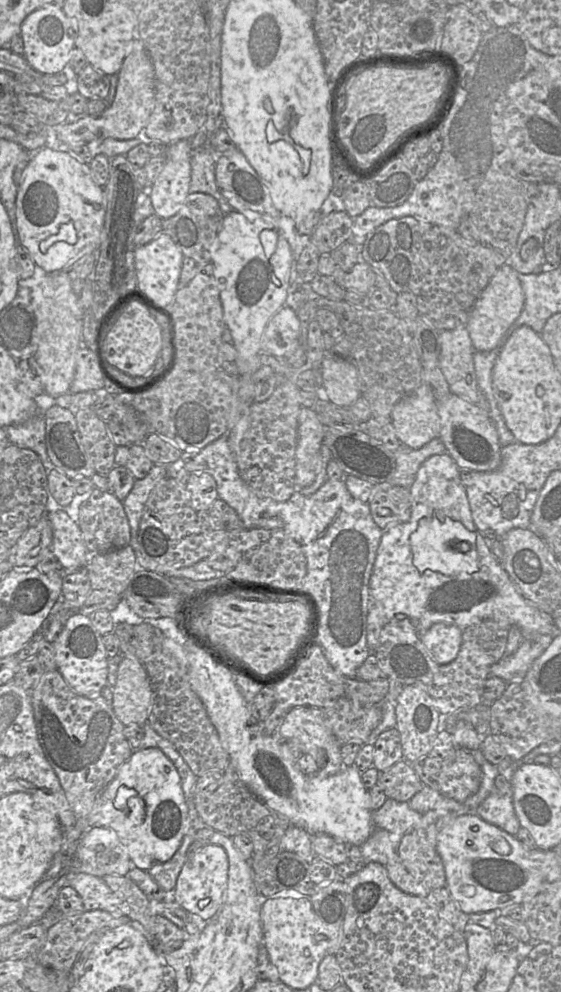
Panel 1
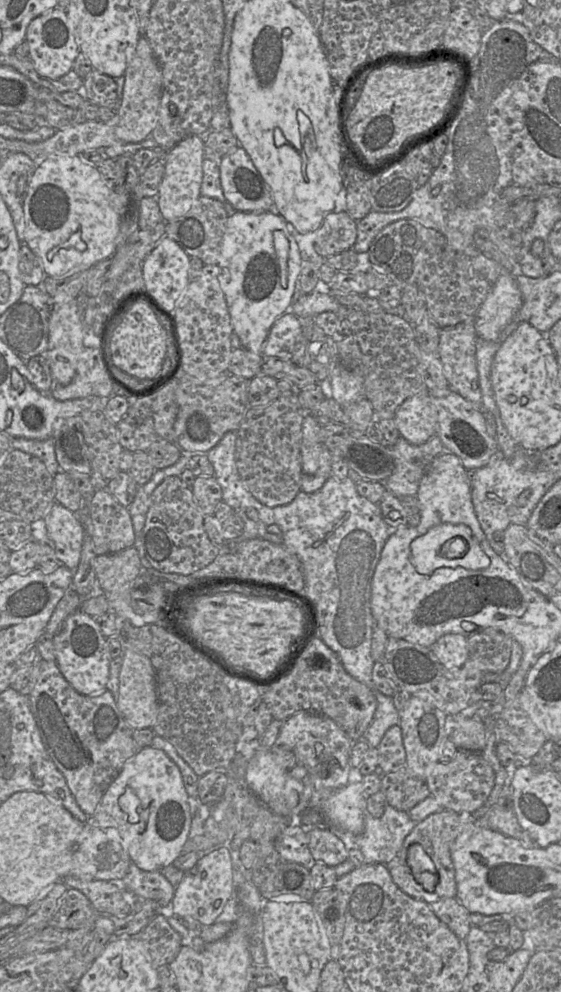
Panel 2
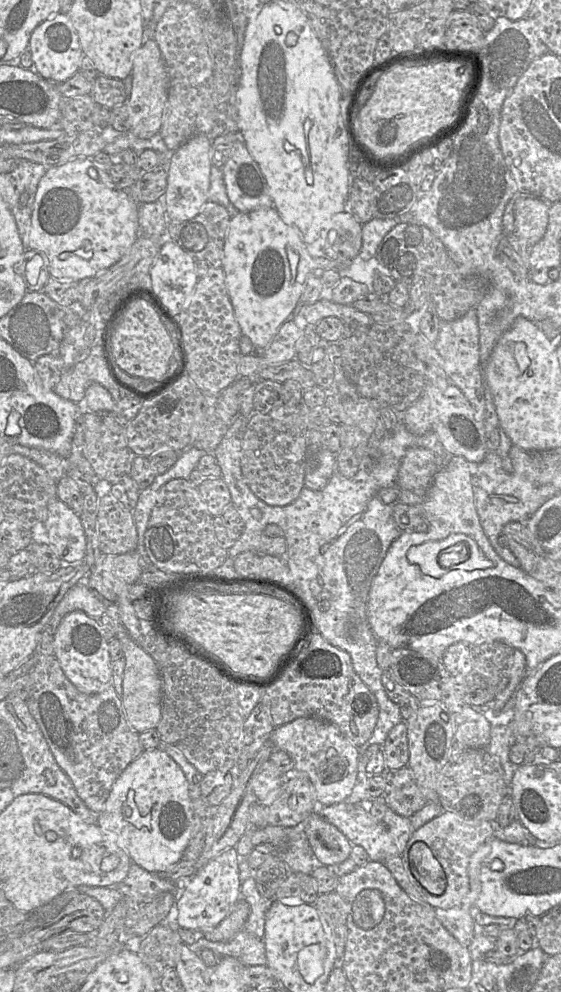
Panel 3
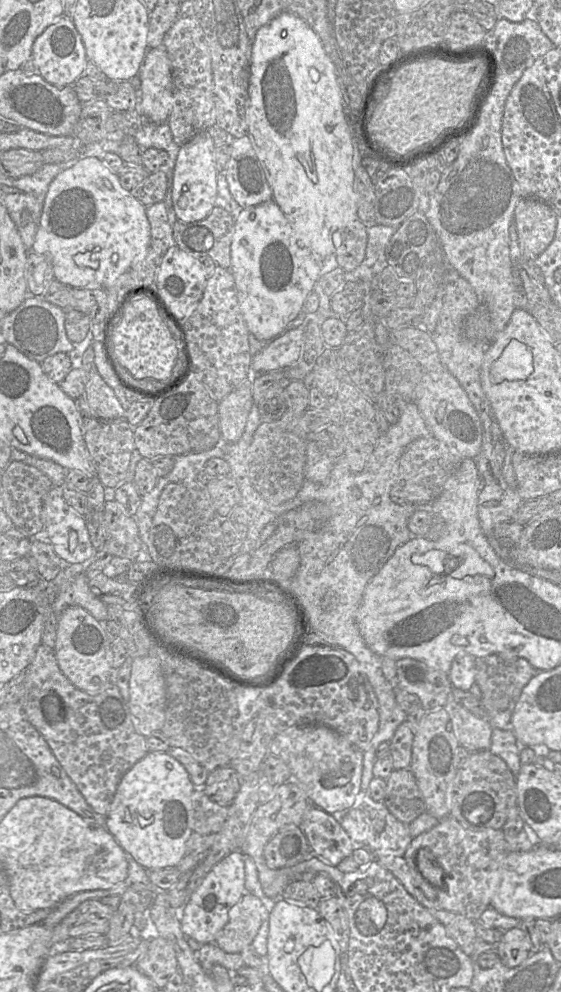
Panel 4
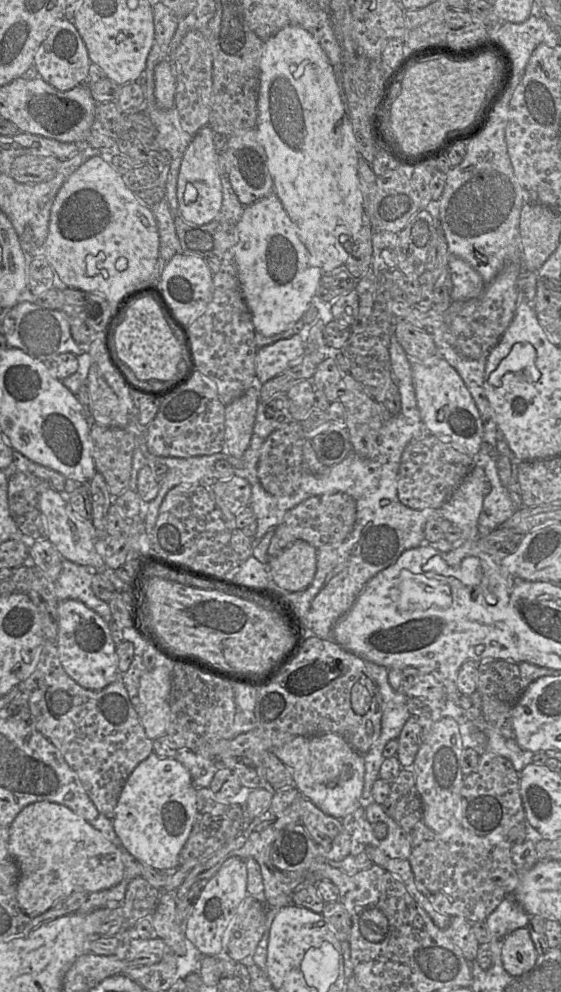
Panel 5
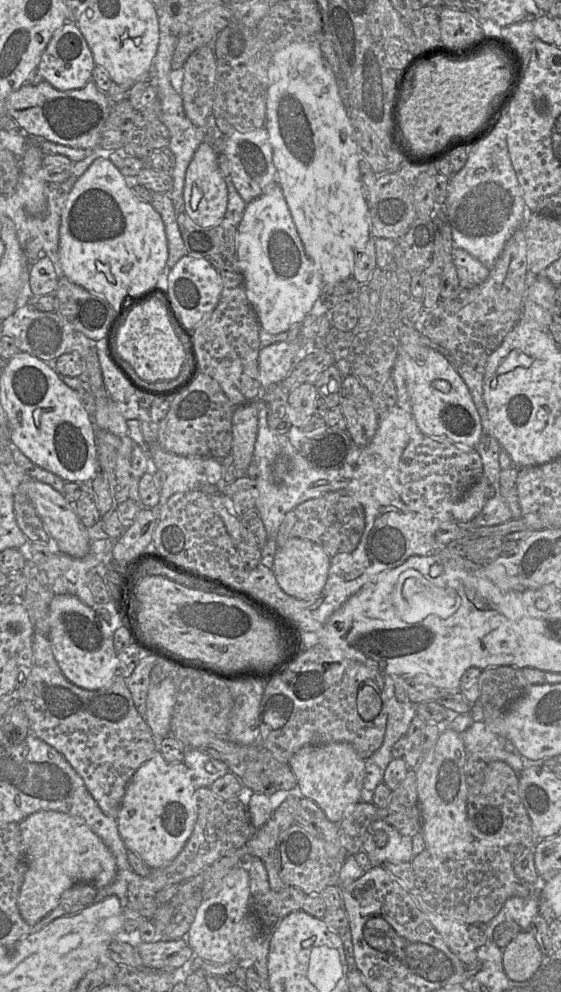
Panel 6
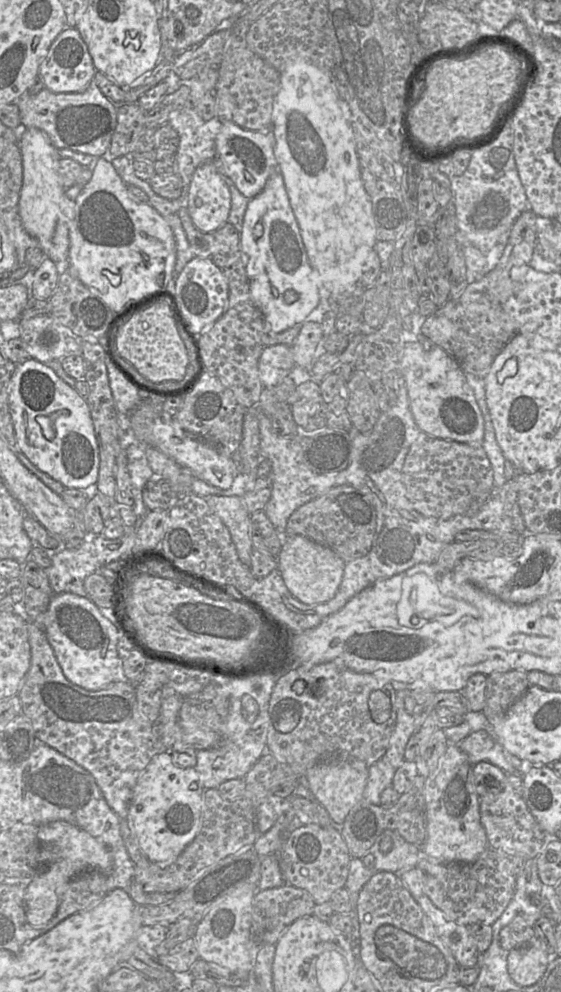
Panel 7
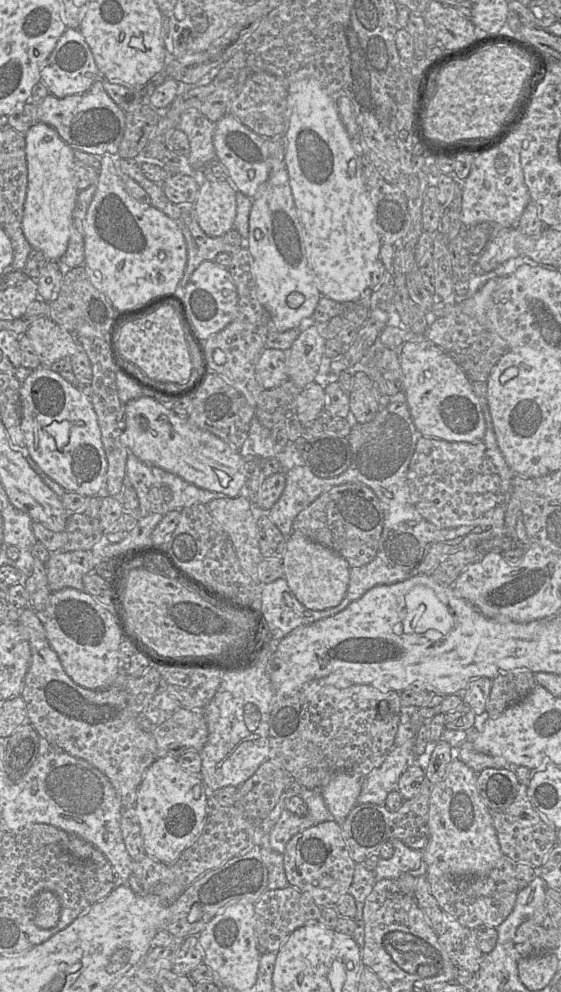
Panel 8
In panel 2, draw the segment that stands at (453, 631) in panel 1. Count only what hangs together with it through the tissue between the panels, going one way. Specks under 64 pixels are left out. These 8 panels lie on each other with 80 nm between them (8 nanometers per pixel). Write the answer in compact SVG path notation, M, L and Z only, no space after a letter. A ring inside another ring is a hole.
M446 634L440 637L430 651L447 669L461 667L469 656L467 638L461 634Z

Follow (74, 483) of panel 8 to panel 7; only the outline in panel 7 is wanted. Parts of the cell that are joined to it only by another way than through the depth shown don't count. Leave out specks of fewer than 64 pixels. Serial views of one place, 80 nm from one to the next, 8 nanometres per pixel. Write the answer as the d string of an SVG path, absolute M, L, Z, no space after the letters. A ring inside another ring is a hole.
M34 358L16 364L9 383L9 407L17 447L34 466L65 488L85 490L96 484L100 455L90 408L54 370Z

